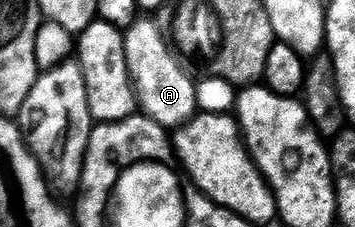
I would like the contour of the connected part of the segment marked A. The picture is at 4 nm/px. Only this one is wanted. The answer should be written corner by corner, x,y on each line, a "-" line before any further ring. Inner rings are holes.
137,19
136,23
127,29
124,41
128,63
132,65
132,77
136,85
138,104
143,115
167,130
175,130
180,125
187,124
198,112
197,81
191,80
187,70
176,61
177,53
169,41
169,45
164,41
159,26
152,20

